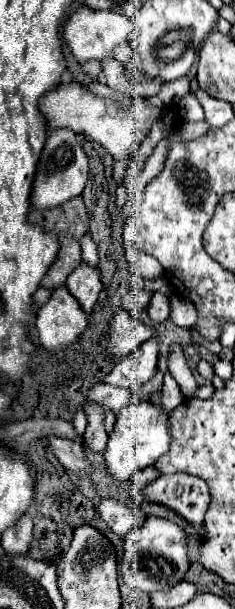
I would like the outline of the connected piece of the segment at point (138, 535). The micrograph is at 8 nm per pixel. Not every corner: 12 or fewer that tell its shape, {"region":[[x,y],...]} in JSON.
{"region":[[150,515],[124,541],[122,577],[154,593],[184,581],[188,535]]}

